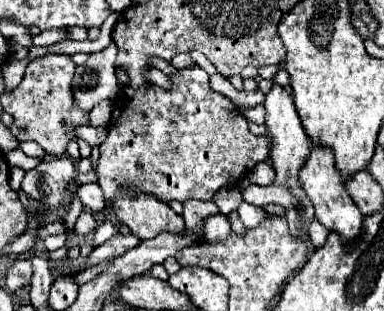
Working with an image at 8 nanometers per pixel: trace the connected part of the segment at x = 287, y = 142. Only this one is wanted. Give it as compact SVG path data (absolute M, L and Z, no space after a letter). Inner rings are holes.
M282 64L258 68L258 74L262 78L272 80L272 88L266 94L264 108L266 108L266 128L268 128L268 134L270 134L270 138L268 138L268 142L270 142L270 158L274 162L276 178L274 178L272 186L250 186L250 188L246 188L248 198L244 198L244 200L250 202L250 204L256 204L256 206L266 206L266 204L280 204L280 206L284 206L288 210L286 220L290 224L292 236L308 240L308 224L314 218L314 208L312 208L312 202L308 200L306 192L302 190L302 186L298 182L298 170L300 170L302 162L306 160L306 156L310 154L310 144L308 144L306 132L302 130L300 118L296 114L296 106L294 106L290 94L284 90L284 86L280 86L278 82L274 82L276 74L282 68L284 68Z

